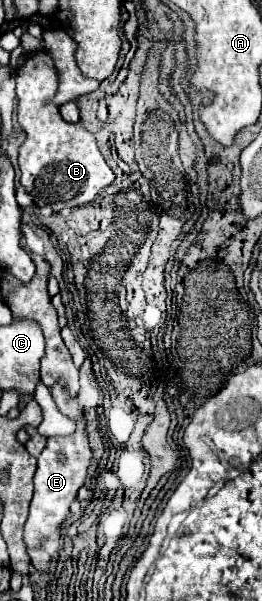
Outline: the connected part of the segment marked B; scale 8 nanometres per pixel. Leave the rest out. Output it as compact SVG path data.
M46 51L28 55L26 63L16 71L16 97L18 97L18 123L26 139L20 145L18 165L22 171L20 183L32 195L34 205L62 211L90 203L104 187L114 181L112 169L106 165L96 139L84 129L82 123L66 123L56 105L48 105L58 89L58 73L52 57Z

